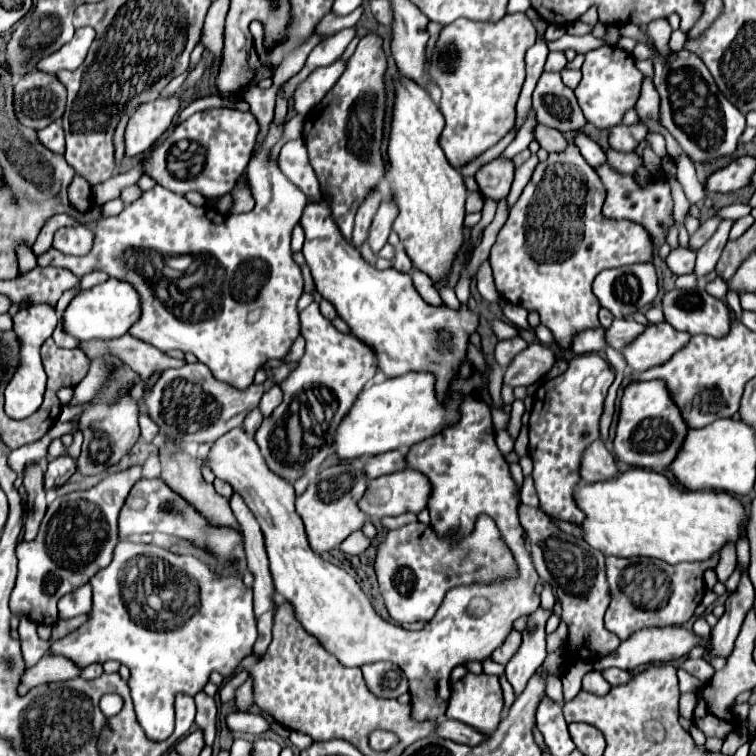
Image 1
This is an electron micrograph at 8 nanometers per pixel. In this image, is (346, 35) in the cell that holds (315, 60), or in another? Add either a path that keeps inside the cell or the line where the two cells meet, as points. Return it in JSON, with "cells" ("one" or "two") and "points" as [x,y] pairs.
{"cells":"one","points":[[321,57]]}

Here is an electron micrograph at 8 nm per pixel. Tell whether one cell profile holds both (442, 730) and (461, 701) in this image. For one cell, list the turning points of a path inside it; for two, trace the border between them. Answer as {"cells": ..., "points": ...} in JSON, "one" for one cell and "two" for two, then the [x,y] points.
{"cells":"two","points":[[445,715],[451,720],[458,720],[463,724],[467,724],[467,726],[471,726],[477,732],[488,737]]}

